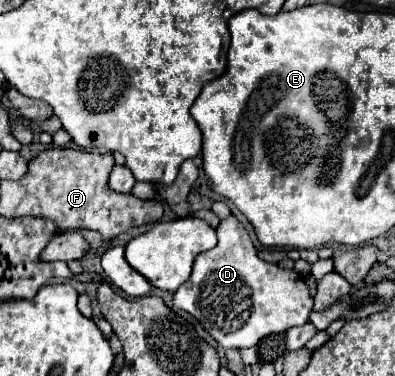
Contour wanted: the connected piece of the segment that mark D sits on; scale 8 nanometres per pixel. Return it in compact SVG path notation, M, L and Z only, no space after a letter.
M234 215L218 223L216 235L216 247L196 257L190 279L174 293L178 309L196 317L218 345L226 349L254 347L270 333L284 333L308 321L312 297L308 285L294 269L280 269L262 261L244 225Z

